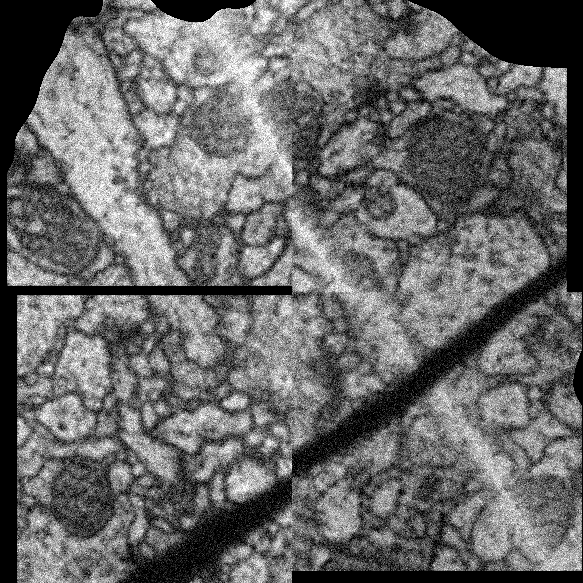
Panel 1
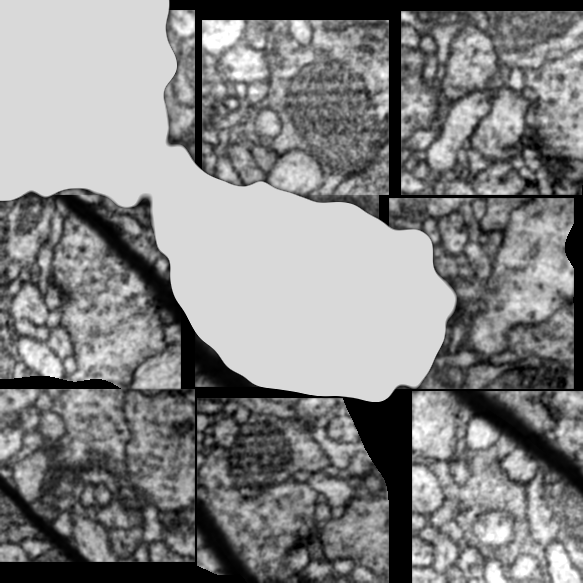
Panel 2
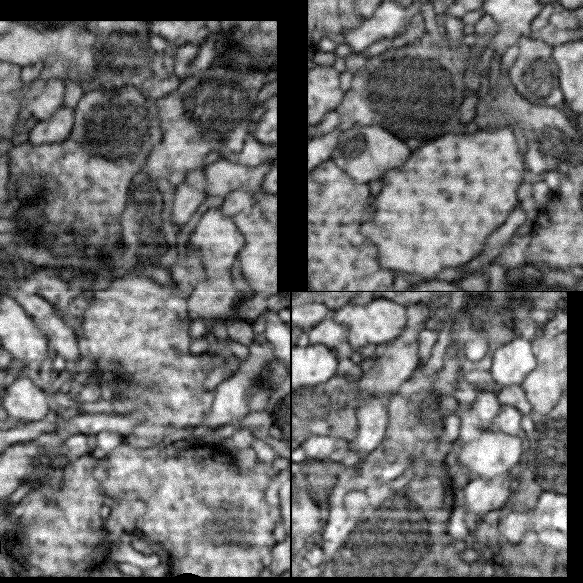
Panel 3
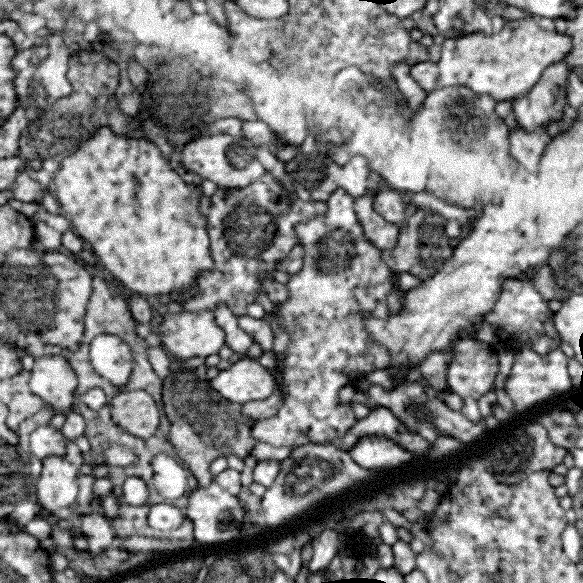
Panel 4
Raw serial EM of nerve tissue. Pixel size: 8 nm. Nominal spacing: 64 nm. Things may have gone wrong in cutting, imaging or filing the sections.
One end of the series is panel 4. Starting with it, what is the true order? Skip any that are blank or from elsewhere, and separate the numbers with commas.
4, 1, 2, 3

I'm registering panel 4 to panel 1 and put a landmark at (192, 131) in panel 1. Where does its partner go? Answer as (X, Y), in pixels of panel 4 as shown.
(494, 138)

